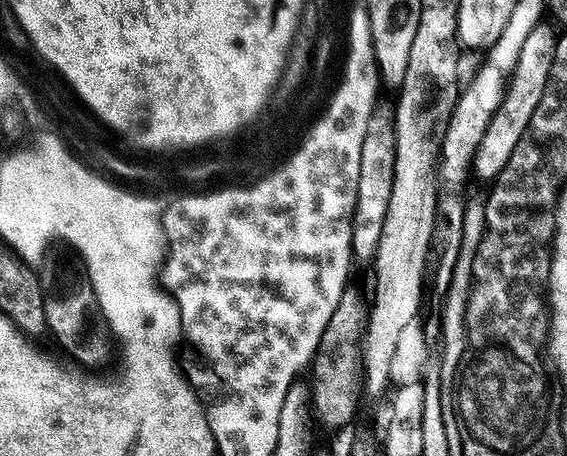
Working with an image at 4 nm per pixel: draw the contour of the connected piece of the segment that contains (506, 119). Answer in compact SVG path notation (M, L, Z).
M520 51L517 64L507 75L507 83L503 89L504 99L494 112L485 135L482 136L481 143L477 146L476 155L473 156L471 173L475 177L494 180L499 176L506 160L510 160L510 152L514 152L514 144L518 144L518 140L522 140L522 132L526 132L526 128L530 124L530 116L534 116L534 112L541 109L544 88L539 82L542 76L541 73L538 74L535 64L532 62L527 64L527 60L527 51Z

